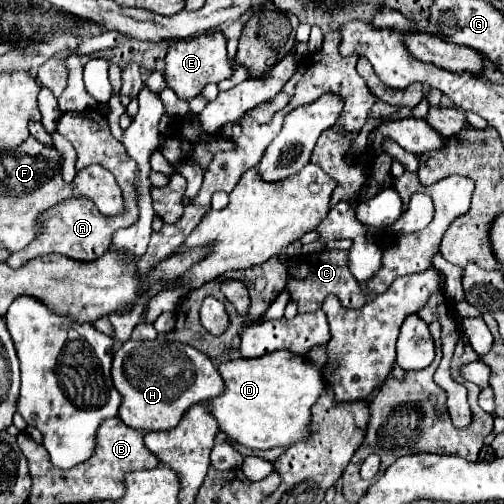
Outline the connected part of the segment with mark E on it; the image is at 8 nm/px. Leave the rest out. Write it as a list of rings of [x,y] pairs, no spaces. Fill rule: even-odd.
[[[221,31],[203,33],[203,35],[181,39],[181,41],[171,41],[167,55],[165,55],[165,71],[163,71],[167,87],[173,89],[179,99],[191,101],[193,97],[197,97],[203,91],[207,83],[219,83],[223,79],[229,79],[233,73],[233,67],[227,57],[225,45],[227,41]]]

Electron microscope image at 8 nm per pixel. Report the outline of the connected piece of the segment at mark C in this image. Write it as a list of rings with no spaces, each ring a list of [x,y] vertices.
[[[325,249],[323,253],[311,255],[309,259],[303,261],[303,265],[293,269],[293,273],[289,275],[287,289],[291,291],[291,299],[297,301],[298,312],[300,313],[303,313],[303,311],[310,313],[321,309],[327,295],[339,297],[341,305],[347,307],[347,309],[359,309],[365,303],[365,293],[363,293],[361,285],[357,283],[357,279],[347,269],[347,251]]]

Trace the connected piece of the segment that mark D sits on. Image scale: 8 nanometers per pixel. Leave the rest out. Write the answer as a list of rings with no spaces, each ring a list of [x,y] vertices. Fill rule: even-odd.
[[[287,351],[267,353],[255,359],[233,359],[217,367],[225,389],[219,397],[209,399],[209,413],[215,417],[219,431],[235,443],[249,449],[289,447],[309,433],[311,405],[325,389],[321,373]]]

